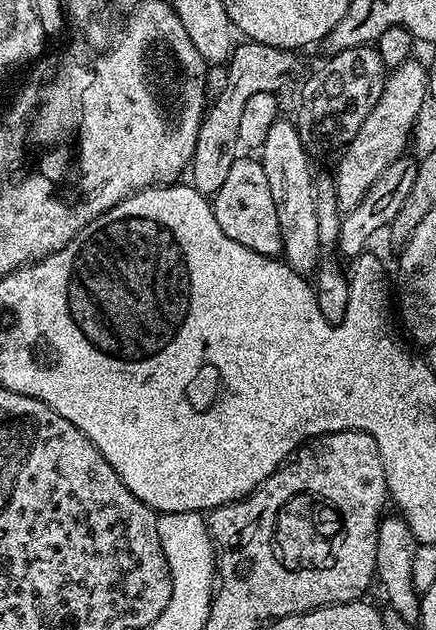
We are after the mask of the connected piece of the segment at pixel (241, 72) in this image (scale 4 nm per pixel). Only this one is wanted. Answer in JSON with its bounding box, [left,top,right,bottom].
[190,40,299,196]

